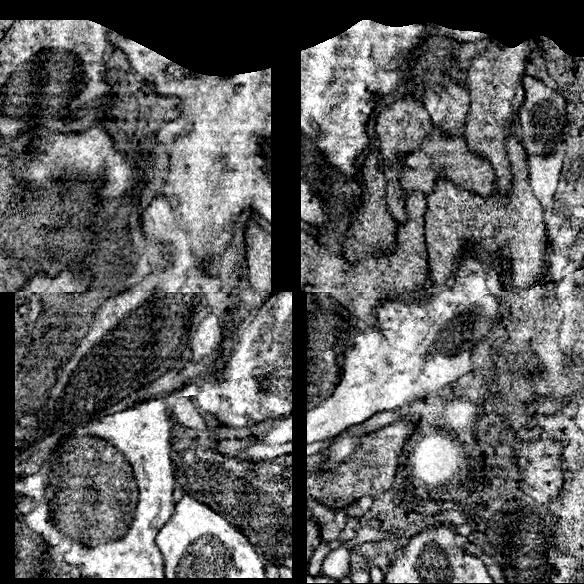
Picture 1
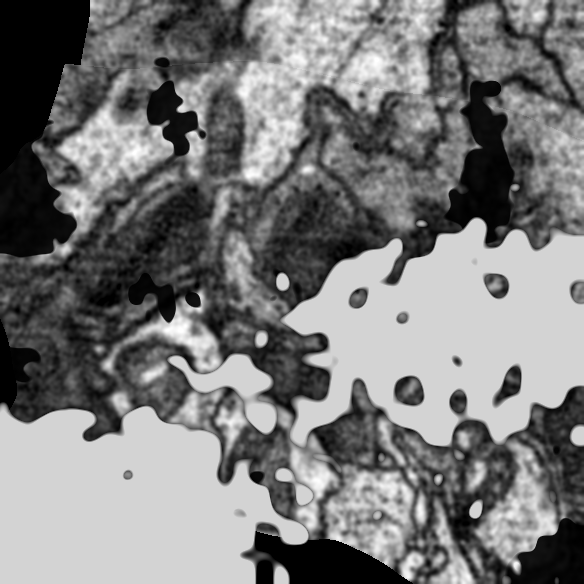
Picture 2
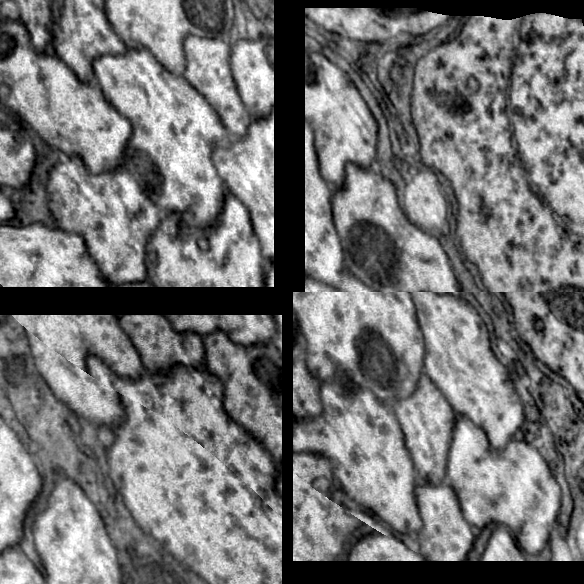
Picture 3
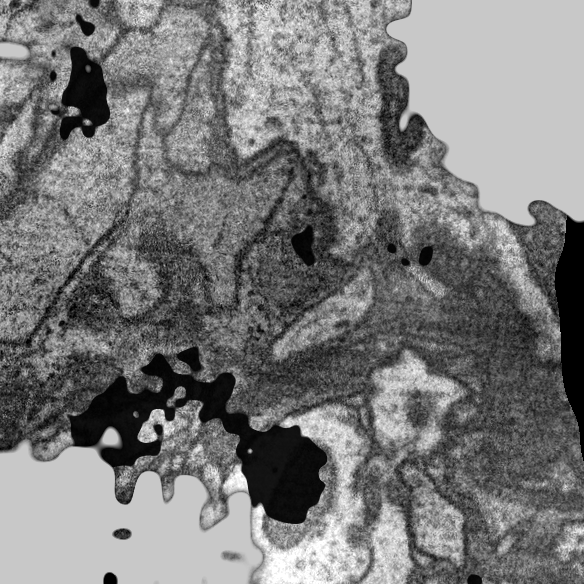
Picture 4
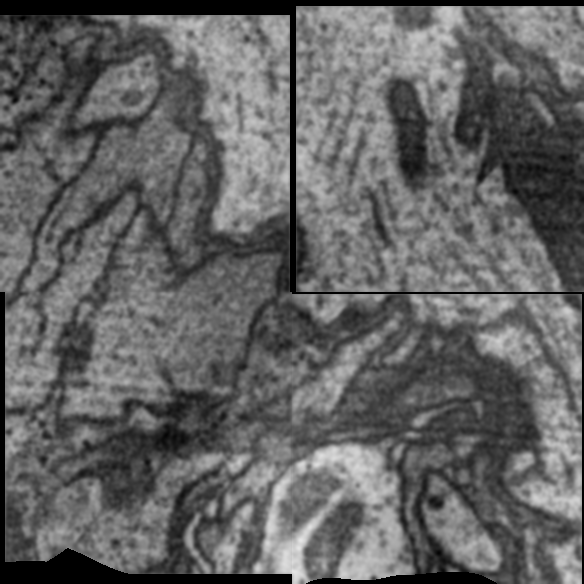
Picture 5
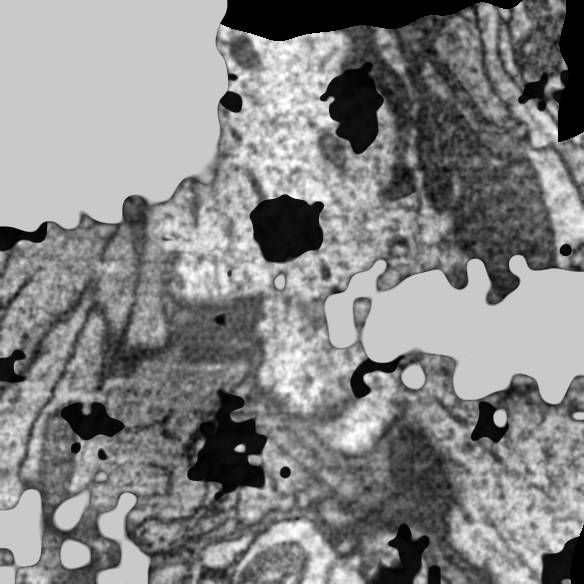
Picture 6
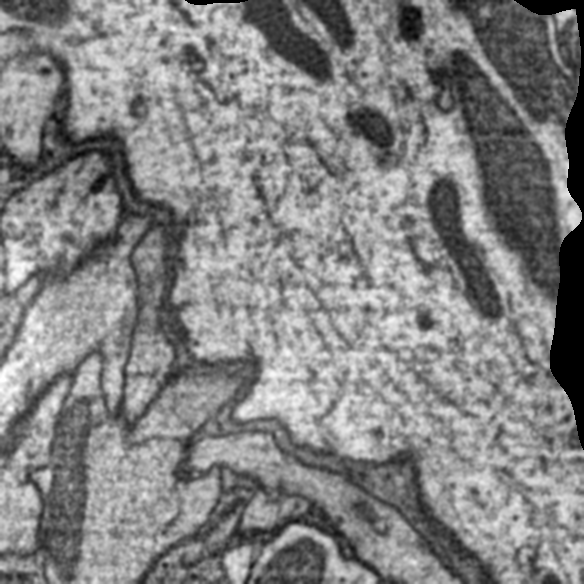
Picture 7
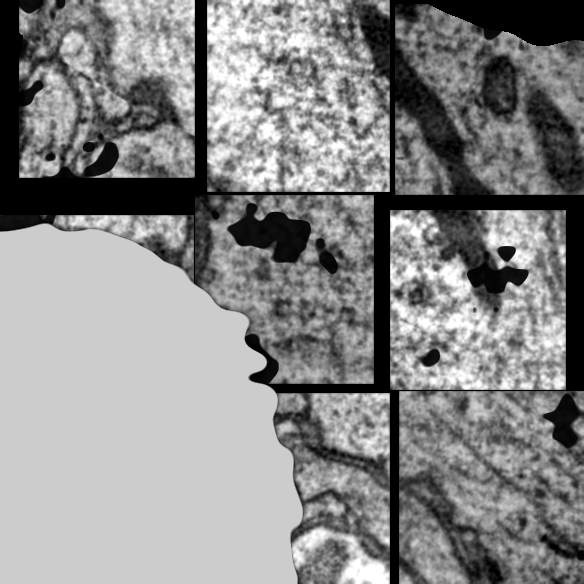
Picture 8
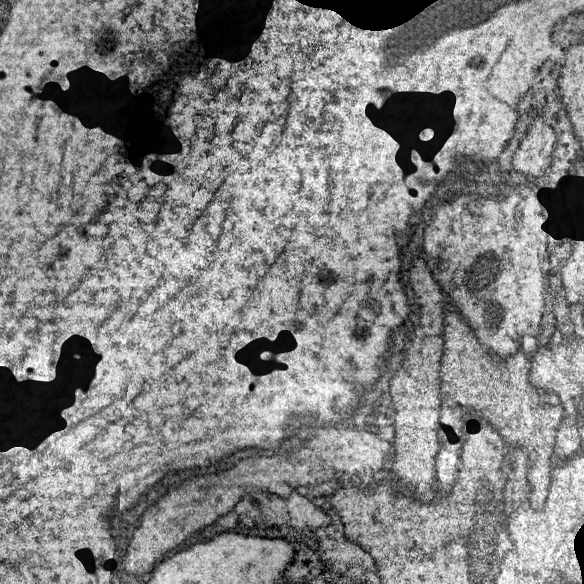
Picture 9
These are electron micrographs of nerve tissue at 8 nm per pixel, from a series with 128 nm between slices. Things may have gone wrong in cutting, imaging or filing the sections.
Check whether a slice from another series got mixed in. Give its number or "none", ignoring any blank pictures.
3

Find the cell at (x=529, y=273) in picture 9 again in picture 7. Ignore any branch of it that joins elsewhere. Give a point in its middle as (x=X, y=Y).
(x=47, y=228)

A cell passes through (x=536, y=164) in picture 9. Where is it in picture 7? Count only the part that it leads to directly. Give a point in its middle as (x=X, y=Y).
(x=27, y=93)

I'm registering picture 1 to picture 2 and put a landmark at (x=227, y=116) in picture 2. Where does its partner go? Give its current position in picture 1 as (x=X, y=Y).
(x=160, y=250)

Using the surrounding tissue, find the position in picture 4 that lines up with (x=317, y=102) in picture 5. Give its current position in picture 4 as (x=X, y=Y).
(x=308, y=50)

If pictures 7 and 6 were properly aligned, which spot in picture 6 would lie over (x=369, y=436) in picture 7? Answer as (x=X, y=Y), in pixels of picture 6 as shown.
(x=355, y=442)

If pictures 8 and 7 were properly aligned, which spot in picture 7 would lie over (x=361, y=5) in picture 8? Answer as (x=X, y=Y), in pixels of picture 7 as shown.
(x=290, y=36)

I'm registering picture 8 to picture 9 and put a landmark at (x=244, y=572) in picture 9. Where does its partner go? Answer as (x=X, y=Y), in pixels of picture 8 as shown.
(x=330, y=583)

